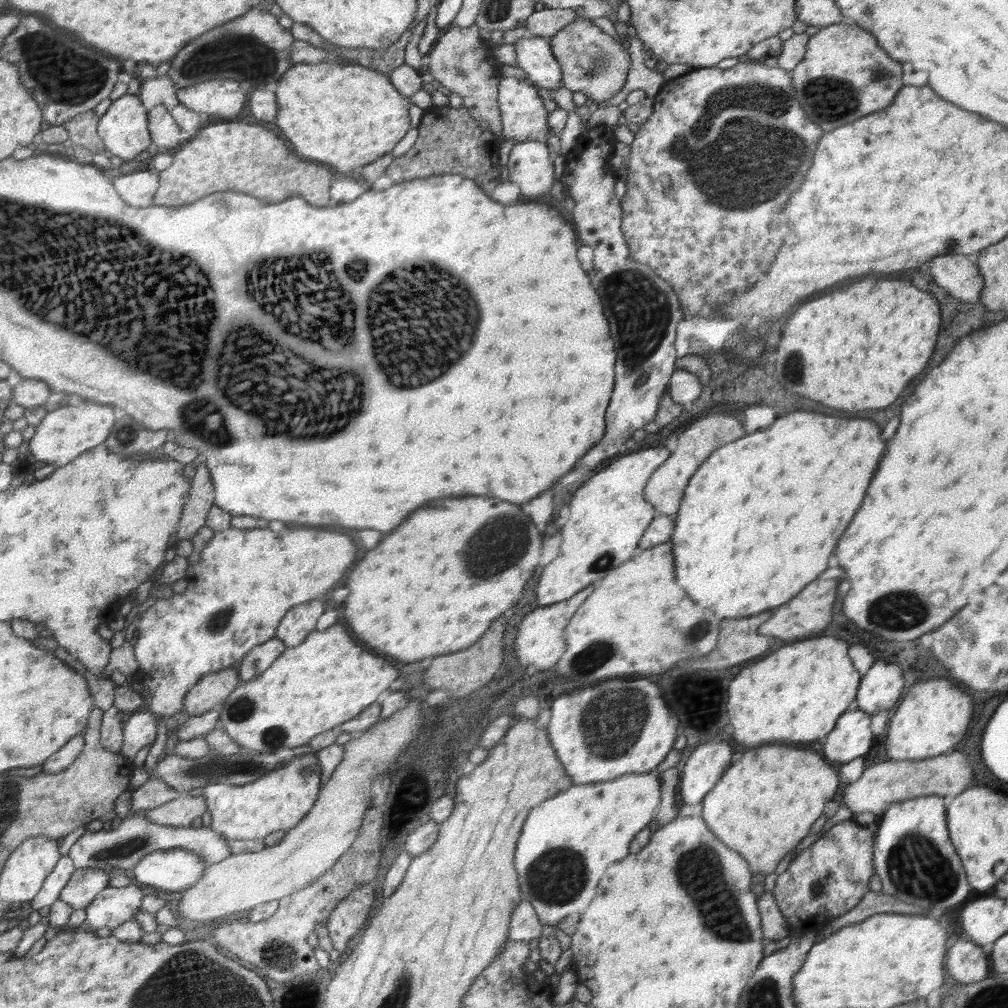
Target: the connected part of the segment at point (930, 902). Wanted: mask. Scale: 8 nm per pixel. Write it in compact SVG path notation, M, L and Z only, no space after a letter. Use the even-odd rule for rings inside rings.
M923 796L895 802L888 806L886 812L877 820L879 837L876 838L875 862L876 874L882 880L882 892L907 904L916 904L920 908L934 912L934 914L925 914L927 917L940 918L948 908L964 902L970 894L970 880L966 880L967 874L962 868L962 862L954 852L954 846L950 844L946 819L944 797Z

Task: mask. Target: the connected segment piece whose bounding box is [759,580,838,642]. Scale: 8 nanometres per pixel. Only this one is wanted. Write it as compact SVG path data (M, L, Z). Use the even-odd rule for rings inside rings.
M838 580L812 582L812 586L808 586L808 590L804 590L804 594L798 594L796 598L792 598L792 602L788 602L788 606L780 606L780 610L776 610L772 614L772 618L768 618L768 622L764 622L764 626L759 626L759 633L764 636L780 638L784 642L788 642L788 638L790 638L790 642L794 642L794 640L804 640L804 638L816 636L832 620L836 588L838 588Z

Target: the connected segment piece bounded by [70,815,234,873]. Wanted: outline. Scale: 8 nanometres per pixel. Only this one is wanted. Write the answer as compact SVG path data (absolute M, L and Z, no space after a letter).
M146 815L126 818L117 824L115 829L91 832L87 831L71 848L71 858L75 861L77 869L100 869L106 872L134 870L138 864L150 854L171 849L186 848L202 856L209 866L219 864L234 856L234 851L230 849L230 842L212 826L192 827L192 826L170 826L156 824Z

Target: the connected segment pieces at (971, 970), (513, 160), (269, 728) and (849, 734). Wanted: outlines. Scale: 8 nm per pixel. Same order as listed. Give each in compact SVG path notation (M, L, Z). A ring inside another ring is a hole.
M960 937L952 945L946 962L952 983L972 984L984 980L990 974L991 961L983 952L983 945L966 937Z
M542 141L516 143L510 151L507 180L521 188L523 200L534 201L548 193L554 182L554 165Z
M336 624L330 626L330 628L326 630L316 630L306 640L302 642L304 646L300 644L292 648L286 647L288 649L288 654L284 654L284 658L280 658L280 662L276 662L276 666L272 666L272 670L266 669L258 678L248 682L242 682L236 689L236 692L231 694L231 696L227 698L227 701L219 707L219 711L222 715L221 722L223 722L225 730L229 732L229 735L232 736L241 747L261 753L271 753L278 750L278 748L293 749L296 746L304 746L304 744L308 744L314 736L318 736L318 734L322 734L322 732L326 732L334 728L334 726L340 726L340 724L344 724L346 720L352 720L352 718L358 716L368 704L376 702L376 698L378 698L382 692L396 680L396 676L398 676L398 670L396 670L394 666L390 666L384 658L380 658L380 656L376 656L374 652L366 650L364 646L360 646L360 644L350 636L350 632L348 632L346 626L338 626L338 624Z
M854 707L844 718L839 718L835 728L826 735L824 756L828 760L850 762L872 748L872 738L871 714Z

